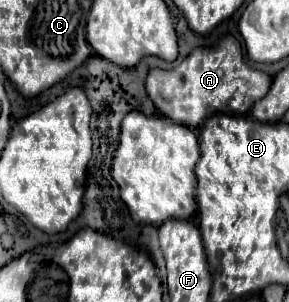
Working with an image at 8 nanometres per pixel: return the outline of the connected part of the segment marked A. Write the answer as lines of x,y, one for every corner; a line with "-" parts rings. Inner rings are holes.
226,36
212,48
194,48
178,68
152,68
146,78
146,92
160,114
172,118
178,124
196,128
204,122
206,116
216,112
246,114
258,98
264,98
264,94
268,94
270,84
272,78
268,74
244,62
240,42
234,36

